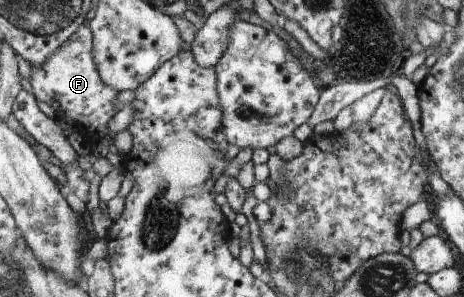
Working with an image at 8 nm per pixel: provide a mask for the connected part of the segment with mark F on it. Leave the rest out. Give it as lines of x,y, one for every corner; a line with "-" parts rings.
89,27
78,28
44,64
32,68
29,81
38,101
62,109
66,117
75,121
78,132
91,149
103,137
113,139
114,134
108,134
108,121
118,112
115,108
118,91
105,84
97,69
93,57
93,33

